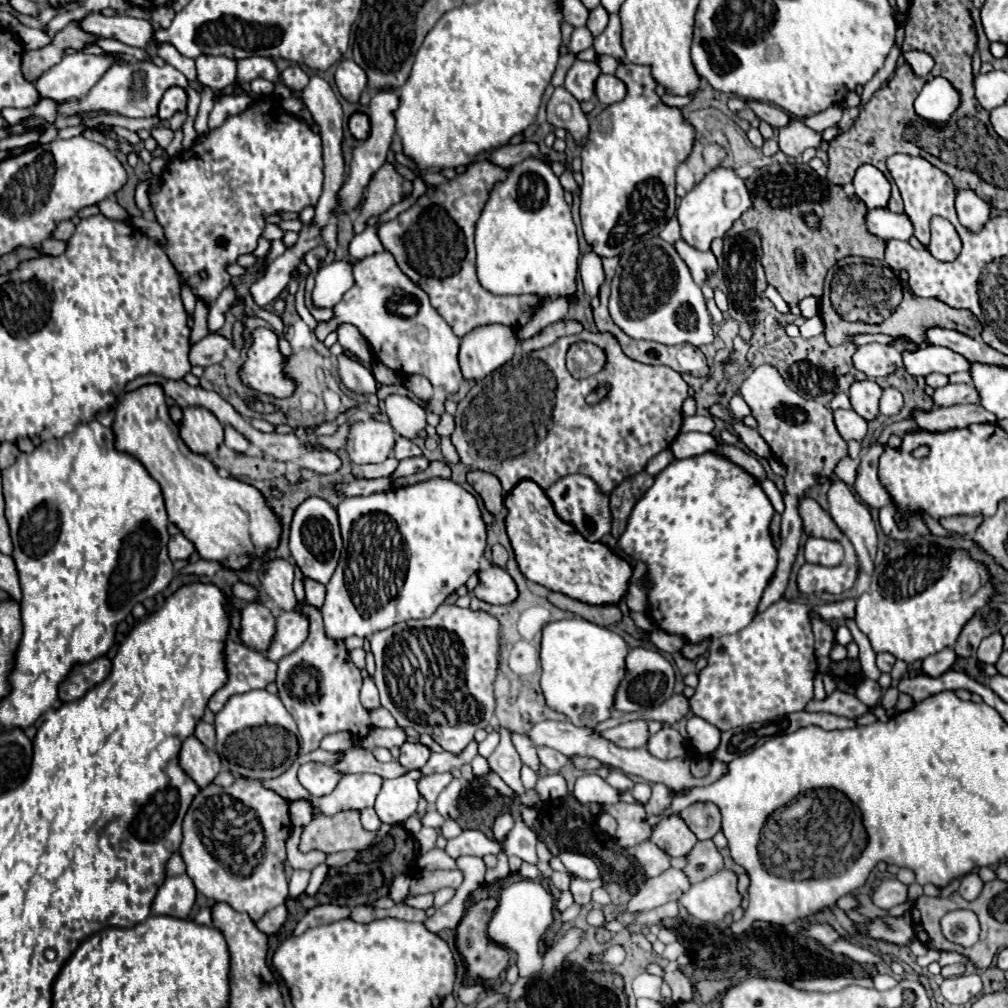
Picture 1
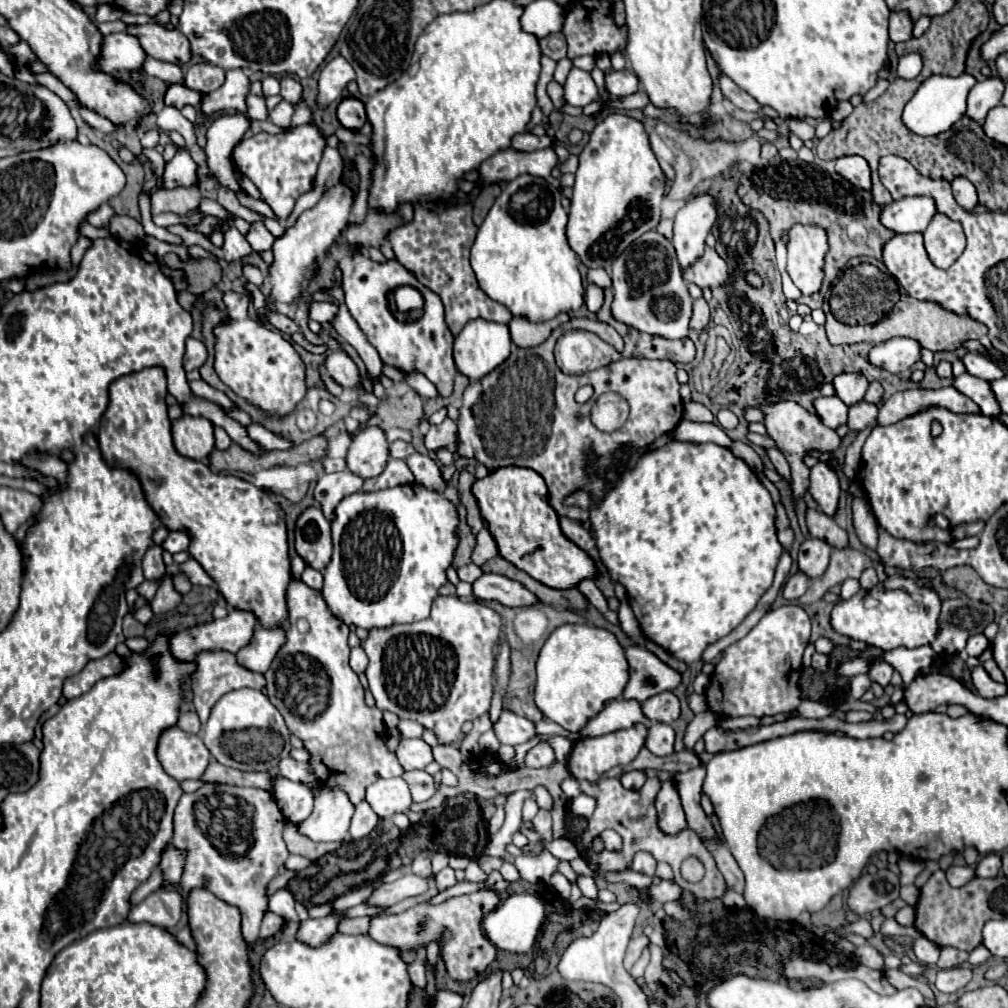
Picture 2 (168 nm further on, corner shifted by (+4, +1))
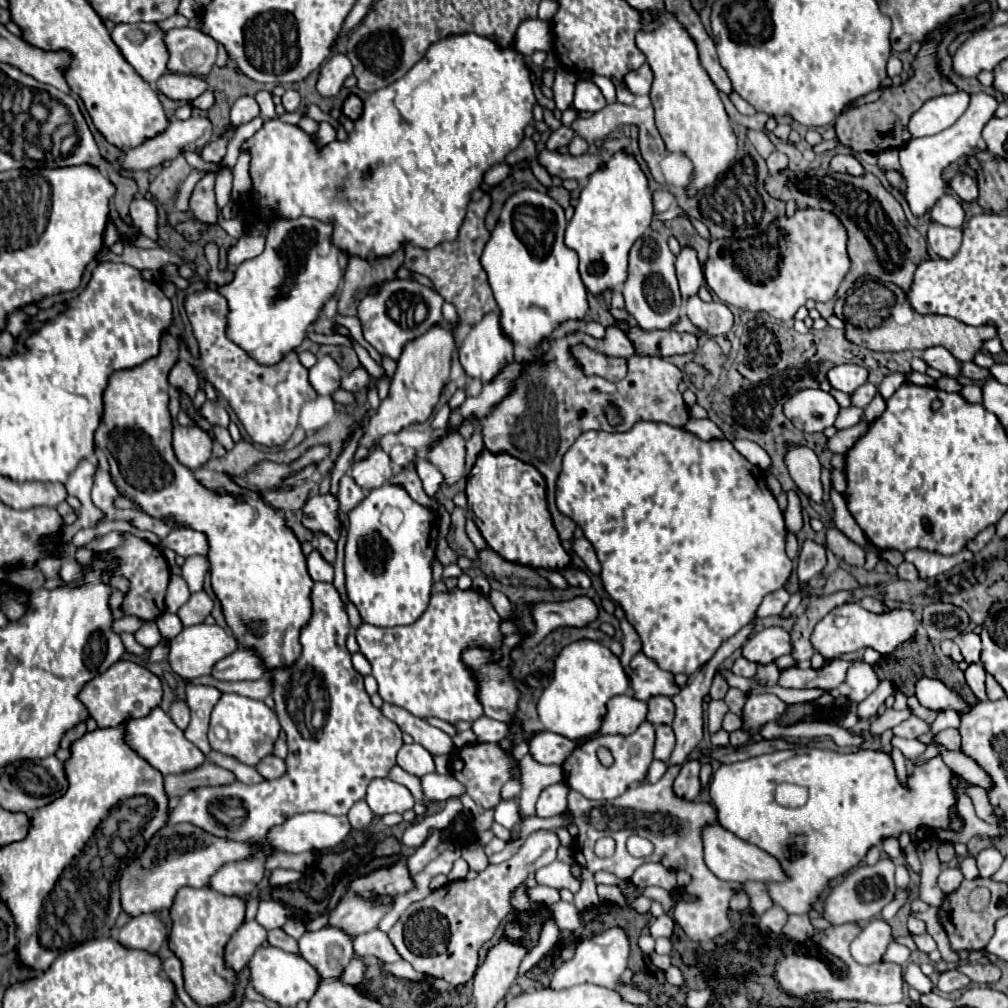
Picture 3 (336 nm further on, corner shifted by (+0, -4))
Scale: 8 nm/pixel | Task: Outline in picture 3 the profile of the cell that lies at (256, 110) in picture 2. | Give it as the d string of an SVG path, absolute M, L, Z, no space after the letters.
M246 95L246 97L240 97L240 99L234 103L232 111L230 111L230 123L232 123L234 127L240 127L242 123L252 121L258 113L260 113L260 109L258 109L258 103L256 103L254 97L248 97L248 95Z

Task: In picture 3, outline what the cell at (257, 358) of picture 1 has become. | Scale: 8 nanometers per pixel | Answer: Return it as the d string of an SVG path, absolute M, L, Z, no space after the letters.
M206 287L202 291L186 295L184 309L200 347L198 365L194 367L200 377L200 387L204 383L210 383L220 391L254 443L266 447L284 445L296 429L300 407L306 401L314 401L318 397L308 383L308 369L298 361L298 355L290 351L276 367L260 367L254 359L248 359L246 351L236 347L236 343L226 337L226 303L224 297L214 289Z

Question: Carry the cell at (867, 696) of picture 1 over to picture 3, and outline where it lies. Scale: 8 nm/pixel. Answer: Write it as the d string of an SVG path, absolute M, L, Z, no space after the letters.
M854 661L850 667L848 667L848 673L846 673L846 685L850 687L850 693L848 693L848 699L850 701L864 701L876 687L878 687L880 679L874 671L872 665L868 665L866 661Z

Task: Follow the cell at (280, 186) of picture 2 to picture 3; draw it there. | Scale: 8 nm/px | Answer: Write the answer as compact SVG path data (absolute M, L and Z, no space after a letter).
M320 123L320 129L318 129L316 137L318 137L318 143L320 143L320 145L330 143L330 141L336 139L336 129L334 129L330 123Z

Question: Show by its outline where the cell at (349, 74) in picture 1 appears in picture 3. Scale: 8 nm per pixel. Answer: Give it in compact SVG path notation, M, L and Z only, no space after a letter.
M335 54L322 65L316 89L324 97L334 97L340 87L344 85L344 79L352 75L352 63L344 54Z

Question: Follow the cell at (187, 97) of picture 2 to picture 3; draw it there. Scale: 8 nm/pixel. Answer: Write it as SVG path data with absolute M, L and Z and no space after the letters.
M204 91L200 97L196 97L196 99L192 101L192 105L194 105L196 109L208 111L208 109L214 105L214 93L212 93L212 91Z

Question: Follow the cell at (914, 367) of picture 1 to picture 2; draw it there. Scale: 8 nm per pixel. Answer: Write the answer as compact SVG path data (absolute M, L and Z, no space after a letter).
M966 352L962 356L962 362L966 366L966 372L982 378L982 380L992 380L992 378L1002 378L1004 370L1000 370L1000 366L996 366L994 362L988 362L988 358L984 358L978 352Z

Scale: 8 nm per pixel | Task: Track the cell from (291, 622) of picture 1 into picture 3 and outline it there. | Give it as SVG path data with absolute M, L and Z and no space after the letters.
M238 647L212 667L212 677L218 681L254 681L264 675L266 669L260 663L260 655L246 647Z

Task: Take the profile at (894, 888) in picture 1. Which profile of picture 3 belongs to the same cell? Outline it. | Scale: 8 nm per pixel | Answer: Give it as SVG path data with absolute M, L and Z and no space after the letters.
M880 859L876 865L862 865L850 869L842 883L834 885L830 893L824 899L824 911L822 917L830 921L832 925L844 925L844 923L864 923L880 915L882 907L892 901L892 895L896 891L894 883L894 863L892 859Z

